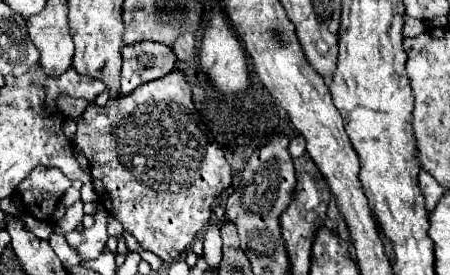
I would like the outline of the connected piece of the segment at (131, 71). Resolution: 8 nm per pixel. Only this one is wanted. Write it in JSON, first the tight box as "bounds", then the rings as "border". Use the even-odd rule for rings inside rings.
{"bounds":[121,42,175,94],"border":[[[137,42],[121,48],[121,94],[131,94],[137,86],[163,78],[175,68],[175,54],[169,46]]]}

